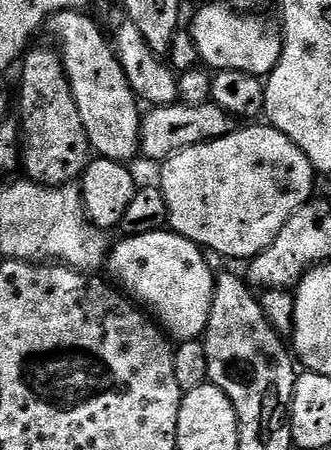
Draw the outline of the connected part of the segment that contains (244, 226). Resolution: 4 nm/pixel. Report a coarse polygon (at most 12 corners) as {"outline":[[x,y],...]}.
{"outline":[[268,123],[160,166],[168,228],[258,257],[314,196]]}

